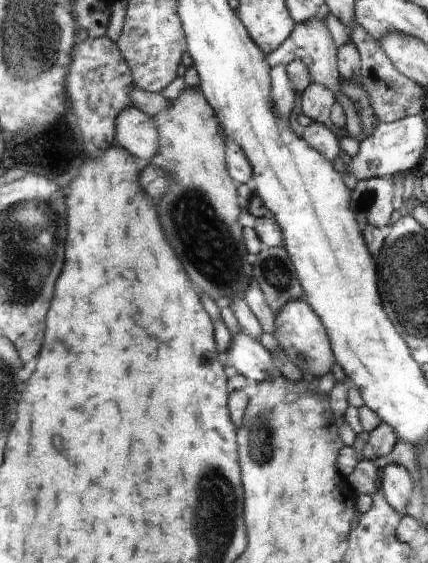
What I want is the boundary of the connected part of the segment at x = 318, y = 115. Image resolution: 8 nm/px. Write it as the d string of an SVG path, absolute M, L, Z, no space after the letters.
M311 83L299 96L302 107L300 113L310 117L311 121L318 121L334 130L330 121L330 108L337 101L330 89L320 83Z

